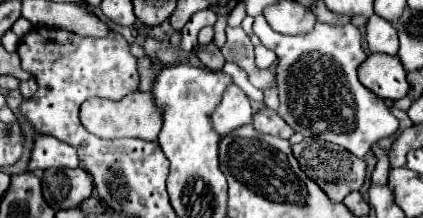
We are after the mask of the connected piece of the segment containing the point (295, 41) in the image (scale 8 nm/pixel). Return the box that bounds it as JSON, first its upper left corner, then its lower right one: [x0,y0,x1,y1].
[254,16,398,158]

